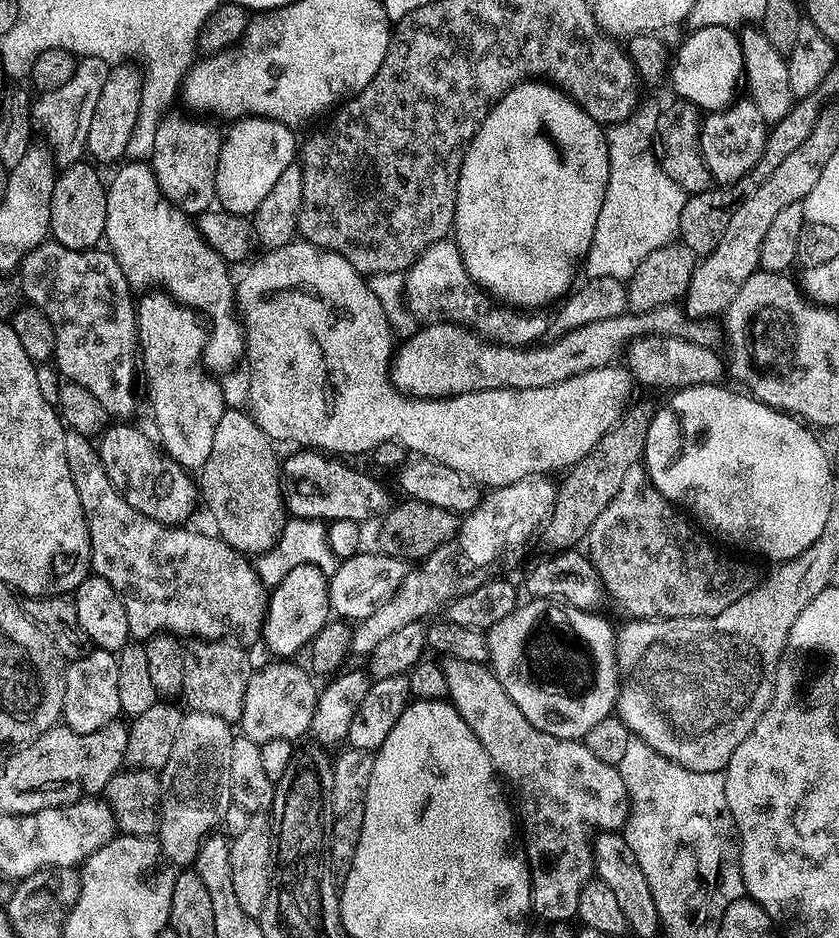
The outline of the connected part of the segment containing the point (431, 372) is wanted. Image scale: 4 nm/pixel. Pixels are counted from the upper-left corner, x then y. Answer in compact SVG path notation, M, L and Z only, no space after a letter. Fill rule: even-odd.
M667 304L661 308L655 308L649 312L632 312L625 314L618 318L606 318L606 322L590 322L586 326L578 326L574 330L570 330L565 336L555 337L551 342L553 344L541 343L539 346L527 347L512 347L508 344L496 343L495 340L485 338L481 333L473 330L471 327L462 324L446 324L443 322L432 322L427 326L421 327L414 335L407 337L403 341L404 344L395 349L394 357L392 360L392 367L390 369L390 379L395 388L399 388L401 392L409 396L418 396L425 399L439 399L442 396L457 396L463 392L477 392L478 390L494 390L495 388L541 388L542 386L550 386L562 382L571 376L578 376L586 370L594 370L595 368L606 368L613 363L612 360L616 356L616 351L623 349L625 346L632 343L638 336L647 336L649 334L676 334L681 331L680 329L680 316L682 312L676 304Z

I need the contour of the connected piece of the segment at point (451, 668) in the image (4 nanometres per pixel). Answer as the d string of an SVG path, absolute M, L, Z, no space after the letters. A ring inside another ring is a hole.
M461 660L443 661L444 673L446 674L446 686L448 687L447 699L460 712L460 716L466 722L466 726L470 726L470 730L478 738L478 742L482 742L482 746L486 750L486 754L490 758L492 767L505 781L509 780L514 787L520 791L522 799L528 803L528 809L524 812L524 844L522 840L522 852L528 861L528 877L532 879L530 886L530 898L532 899L532 912L540 915L547 922L555 921L571 921L576 916L578 910L578 900L582 898L582 890L593 879L593 841L599 833L619 833L625 827L629 818L629 799L627 788L623 785L617 765L601 762L599 758L594 758L594 754L590 754L590 750L580 740L563 740L554 734L546 734L546 730L538 730L538 726L534 726L526 718L526 714L522 714L522 710L518 710L518 706L510 698L510 694L506 694L506 690L502 686L502 682L498 682L498 678L492 673L491 667L485 666L483 663L462 662Z

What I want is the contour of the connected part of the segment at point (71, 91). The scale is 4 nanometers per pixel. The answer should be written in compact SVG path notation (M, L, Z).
M85 56L77 63L74 78L70 78L66 86L58 86L58 90L50 90L43 97L44 108L40 102L33 103L32 119L38 122L39 131L40 128L44 131L52 147L51 159L57 165L75 164L85 155L90 118L94 118L94 106L98 106L98 94L102 94L102 86L106 86L109 71L109 64L102 58Z

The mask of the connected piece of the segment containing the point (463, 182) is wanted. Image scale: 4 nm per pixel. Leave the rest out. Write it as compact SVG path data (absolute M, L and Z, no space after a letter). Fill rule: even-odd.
M521 82L516 87L511 88L501 100L498 101L494 107L490 110L490 114L482 122L482 126L476 132L475 138L468 143L468 151L464 154L464 161L462 162L462 170L460 171L460 181L458 182L458 190L456 191L456 223L454 225L454 239L457 248L461 252L461 257L464 260L464 268L467 269L468 273L472 275L472 279L481 286L481 288L487 290L497 301L507 302L512 306L519 306L524 310L537 309L540 304L546 300L556 299L566 288L571 289L572 275L575 274L576 268L581 267L582 261L585 256L588 255L590 250L590 242L594 238L594 230L598 226L598 214L602 210L602 202L604 201L604 195L606 194L606 186L608 185L608 138L605 129L594 122L594 118L590 118L590 114L583 112L581 108L572 101L571 96L567 92L553 86L548 82Z

